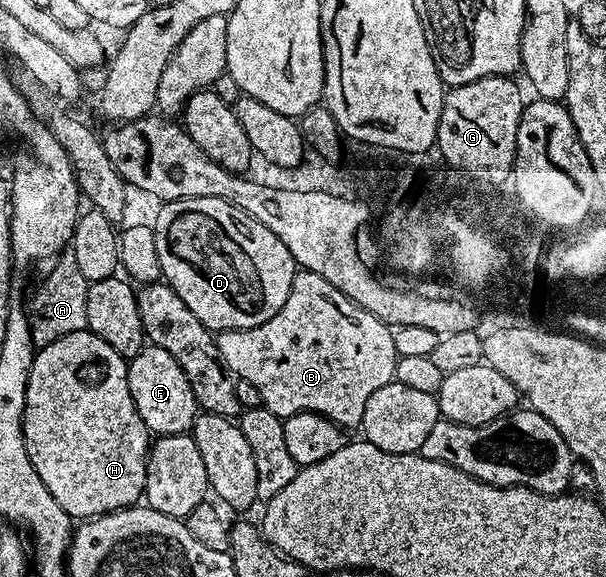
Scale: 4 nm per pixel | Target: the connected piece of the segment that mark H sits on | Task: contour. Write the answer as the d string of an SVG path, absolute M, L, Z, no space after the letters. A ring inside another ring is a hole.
M87 329L39 348L32 360L24 406L26 453L38 477L42 477L42 485L50 489L54 501L58 501L73 520L94 519L97 515L120 511L133 506L143 496L150 432L142 417L138 417L132 400L128 364L125 356L114 353L102 337Z

